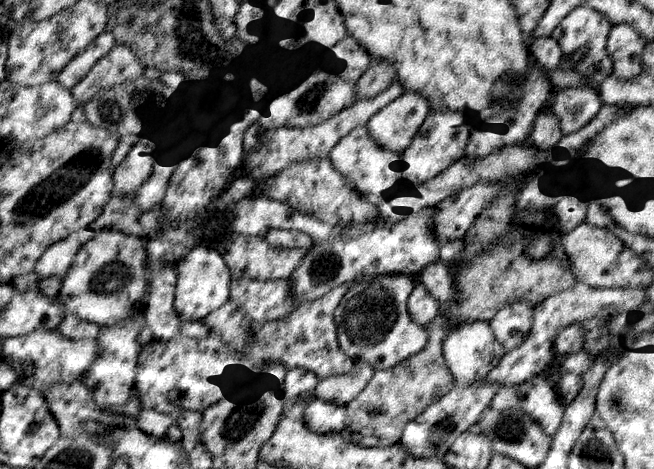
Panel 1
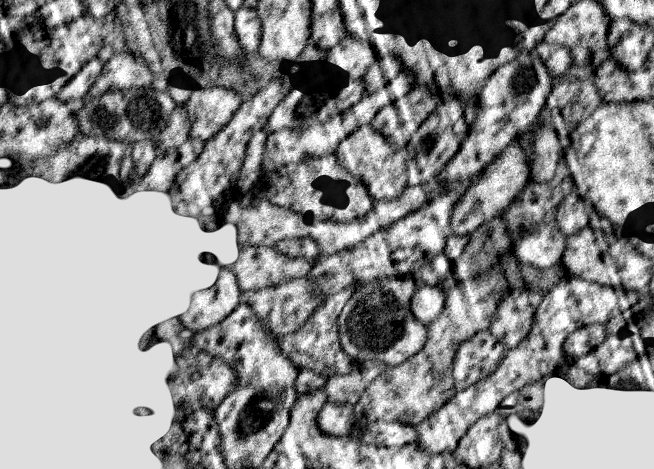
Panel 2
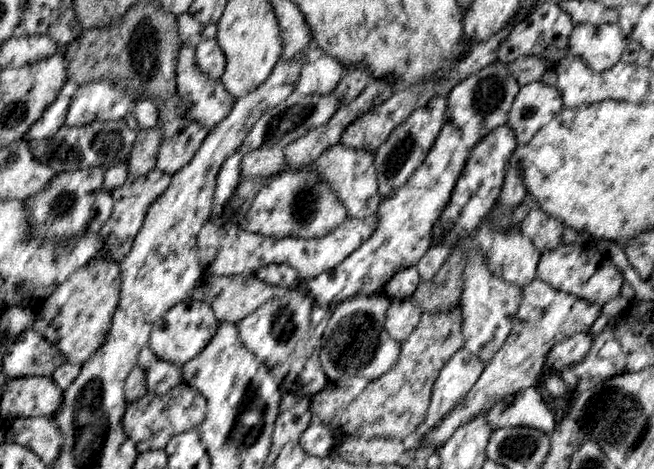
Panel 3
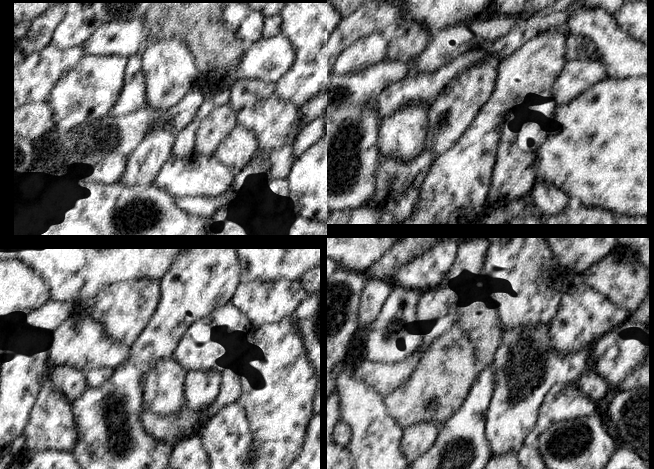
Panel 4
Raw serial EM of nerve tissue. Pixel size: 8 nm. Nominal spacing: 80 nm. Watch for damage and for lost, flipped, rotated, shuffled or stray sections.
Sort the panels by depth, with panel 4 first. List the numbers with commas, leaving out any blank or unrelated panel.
4, 3, 2, 1

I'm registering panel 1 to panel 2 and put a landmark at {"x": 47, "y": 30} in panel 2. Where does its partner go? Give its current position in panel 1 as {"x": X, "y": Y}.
{"x": 49, "y": 16}

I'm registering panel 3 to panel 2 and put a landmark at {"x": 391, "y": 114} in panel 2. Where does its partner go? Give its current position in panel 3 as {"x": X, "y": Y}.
{"x": 358, "y": 136}

